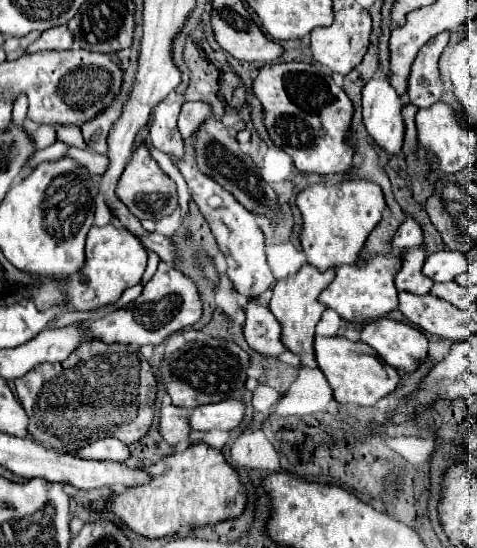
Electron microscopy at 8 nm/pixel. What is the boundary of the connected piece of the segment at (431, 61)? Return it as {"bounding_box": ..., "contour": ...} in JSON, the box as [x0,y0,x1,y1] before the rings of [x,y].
{"bounding_box":[409,31,449,107],"contour":[[[443,31],[429,39],[425,47],[419,51],[409,77],[409,101],[417,107],[429,107],[431,103],[441,99],[443,83],[439,79],[439,57],[449,43],[449,31]]]}

